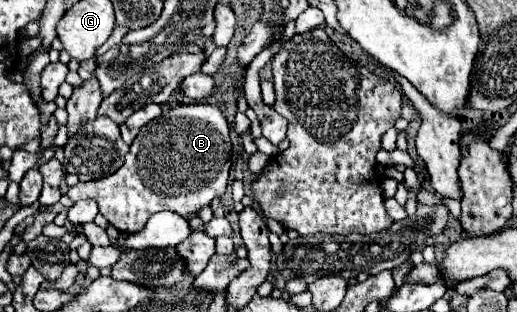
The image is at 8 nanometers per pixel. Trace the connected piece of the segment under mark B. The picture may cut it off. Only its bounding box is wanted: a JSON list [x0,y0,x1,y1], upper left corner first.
[68,103,232,233]

